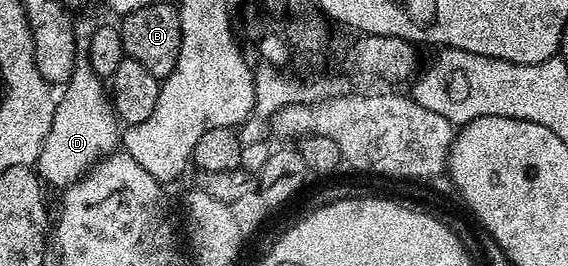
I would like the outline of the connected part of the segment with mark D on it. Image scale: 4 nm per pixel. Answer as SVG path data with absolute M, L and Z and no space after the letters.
M78 17L75 20L75 65L73 75L69 83L62 89L63 97L55 100L53 110L53 122L49 126L49 134L45 134L45 142L41 146L41 154L37 161L37 175L44 185L66 189L67 185L79 179L88 168L103 159L109 152L116 151L121 140L121 121L115 115L115 107L111 104L111 98L104 81L95 72L91 65L91 39L95 33L96 21L91 21L89 17Z

